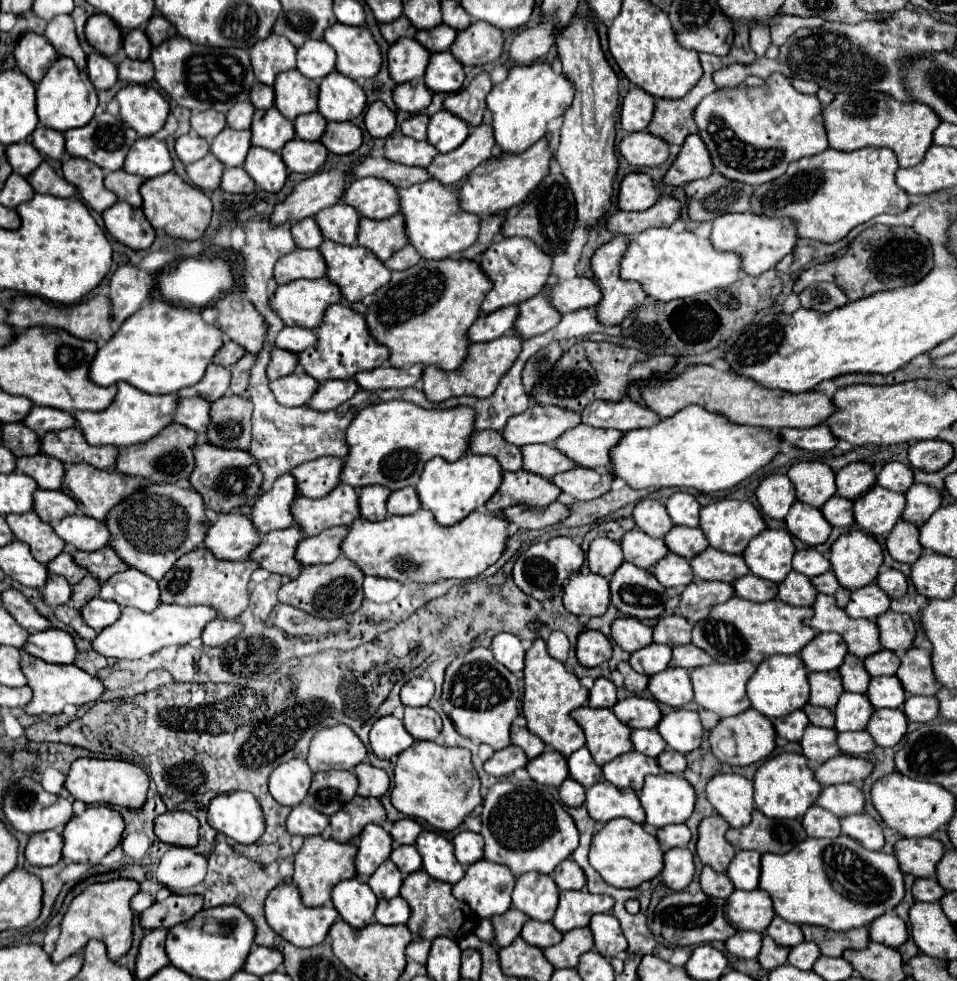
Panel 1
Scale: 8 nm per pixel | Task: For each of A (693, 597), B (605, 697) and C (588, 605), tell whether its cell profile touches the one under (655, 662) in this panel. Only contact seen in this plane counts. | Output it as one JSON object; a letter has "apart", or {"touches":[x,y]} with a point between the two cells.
{"A":"apart","B":"apart","C":"apart"}

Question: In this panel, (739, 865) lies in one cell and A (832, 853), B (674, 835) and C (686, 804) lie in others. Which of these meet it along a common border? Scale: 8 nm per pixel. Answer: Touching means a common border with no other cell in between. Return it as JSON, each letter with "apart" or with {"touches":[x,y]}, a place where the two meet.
{"A":{"touches":[760,870]},"B":"apart","C":"apart"}

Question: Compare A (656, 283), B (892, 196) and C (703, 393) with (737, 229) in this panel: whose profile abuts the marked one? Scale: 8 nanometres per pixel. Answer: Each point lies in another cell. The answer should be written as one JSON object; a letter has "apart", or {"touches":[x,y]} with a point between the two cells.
{"A":{"touches":[730,251]},"B":{"touches":[779,216]},"C":"apart"}

